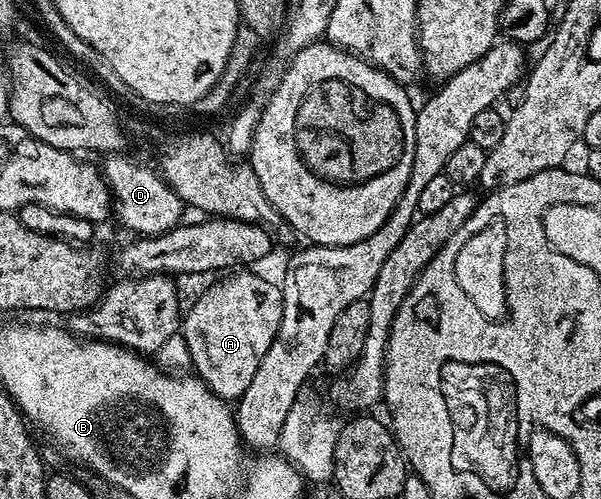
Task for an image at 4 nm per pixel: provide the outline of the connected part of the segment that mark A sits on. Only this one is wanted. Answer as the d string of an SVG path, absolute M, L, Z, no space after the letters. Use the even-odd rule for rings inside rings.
M238 273L208 287L180 322L180 338L186 341L193 373L223 400L237 400L248 388L256 368L260 368L260 360L264 360L264 352L276 340L282 319L281 289L258 274Z

